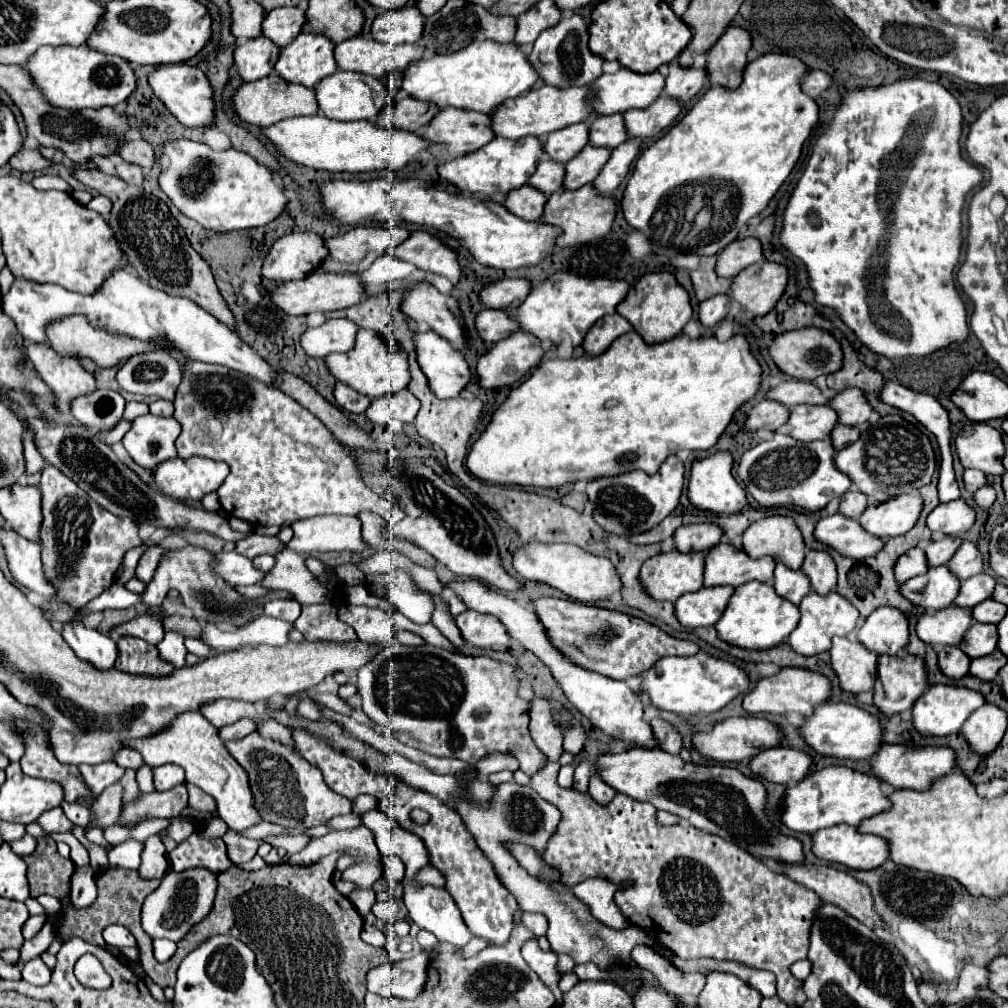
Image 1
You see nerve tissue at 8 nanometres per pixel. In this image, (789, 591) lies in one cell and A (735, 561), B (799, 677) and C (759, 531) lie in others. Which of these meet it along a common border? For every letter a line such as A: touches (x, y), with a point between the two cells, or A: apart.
A: touches (773, 573)
B: apart
C: touches (787, 567)

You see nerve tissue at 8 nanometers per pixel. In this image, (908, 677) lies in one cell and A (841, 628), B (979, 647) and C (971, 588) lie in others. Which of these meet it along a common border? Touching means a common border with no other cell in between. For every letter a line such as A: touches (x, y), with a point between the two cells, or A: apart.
A: apart
B: apart
C: apart

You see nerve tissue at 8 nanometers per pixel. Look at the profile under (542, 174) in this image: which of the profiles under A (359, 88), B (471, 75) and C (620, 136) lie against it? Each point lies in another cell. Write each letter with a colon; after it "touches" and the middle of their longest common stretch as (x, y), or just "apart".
A: apart
B: apart
C: apart

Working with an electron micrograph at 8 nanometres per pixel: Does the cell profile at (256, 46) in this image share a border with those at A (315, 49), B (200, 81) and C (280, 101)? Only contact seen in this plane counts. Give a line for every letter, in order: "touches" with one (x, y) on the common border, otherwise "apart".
A: touches (276, 61)
B: apart
C: touches (258, 78)

